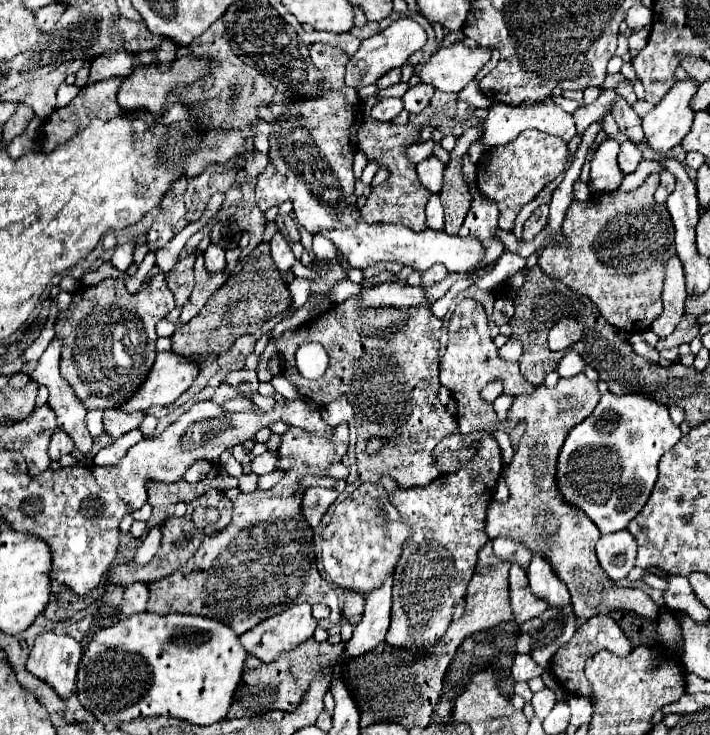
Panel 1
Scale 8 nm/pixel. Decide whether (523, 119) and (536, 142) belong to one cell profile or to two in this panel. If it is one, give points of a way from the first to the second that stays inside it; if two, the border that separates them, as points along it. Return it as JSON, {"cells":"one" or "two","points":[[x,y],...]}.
{"cells":"two","points":[[487,148],[507,145],[514,141],[514,139],[517,139],[520,133],[527,130],[538,130],[548,133],[548,135],[559,137],[567,143]]}

